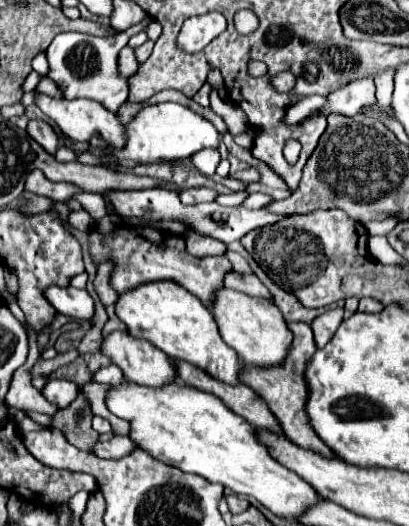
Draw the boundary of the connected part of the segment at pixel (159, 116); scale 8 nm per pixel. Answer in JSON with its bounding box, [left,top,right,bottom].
[89,102,219,170]

